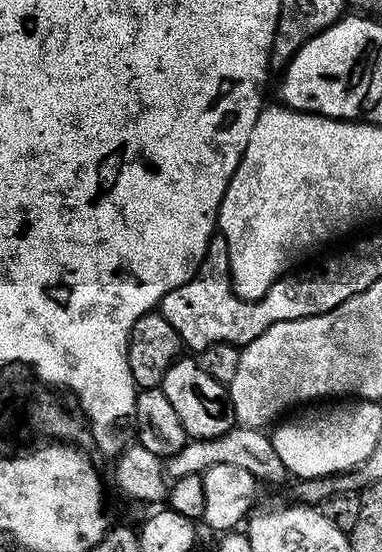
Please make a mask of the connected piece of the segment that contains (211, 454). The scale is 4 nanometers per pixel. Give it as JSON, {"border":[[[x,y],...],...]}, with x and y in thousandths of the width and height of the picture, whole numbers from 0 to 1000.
{"border":[[[626,772],[571,793],[495,795],[492,804],[476,808],[476,815],[466,815],[466,822],[437,828],[435,855],[450,866],[508,862],[531,859],[550,844],[581,844],[584,841],[626,844],[631,851],[654,851],[654,859],[665,859],[681,873],[707,870],[717,877],[733,877],[759,862],[749,844],[738,844],[738,830],[728,830],[728,815],[717,815],[709,788],[699,781]]]}

